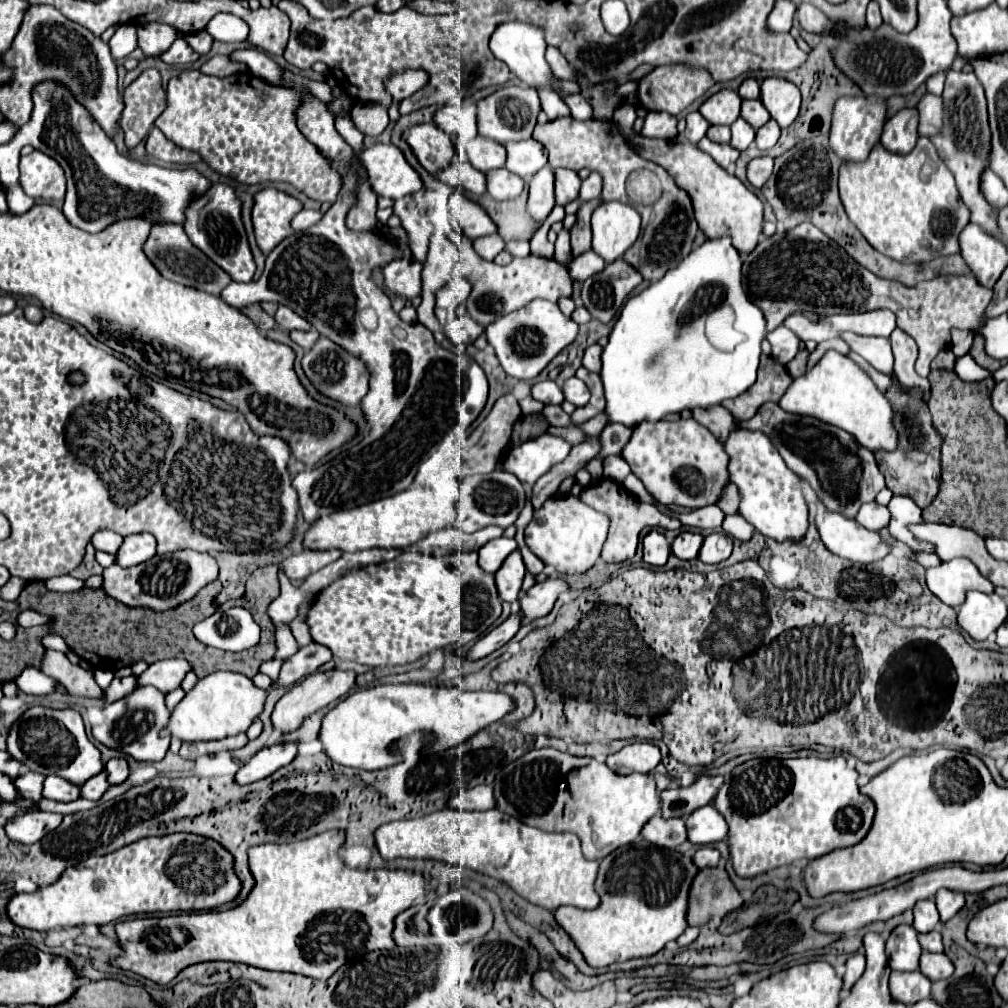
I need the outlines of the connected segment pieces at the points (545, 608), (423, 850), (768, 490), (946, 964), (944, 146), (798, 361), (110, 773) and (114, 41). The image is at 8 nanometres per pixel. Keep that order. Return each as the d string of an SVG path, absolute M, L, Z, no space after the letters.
M545 580L541 584L535 584L527 592L527 596L519 598L519 610L523 622L533 622L549 614L557 600L557 594L563 590L567 590L567 584L563 580Z
M445 808L421 818L381 824L373 836L383 860L423 858L469 868L505 882L517 896L547 910L565 904L581 910L599 906L599 896L595 896L593 888L599 864L581 854L577 836L569 832L551 834L519 824L519 820L503 816L503 812L495 808L487 812L459 812Z
M745 428L733 430L729 434L729 438L725 440L725 452L731 456L731 462L729 462L731 482L735 482L739 486L741 496L743 496L741 506L739 506L739 514L747 522L751 522L755 526L755 530L759 530L767 538L773 538L777 542L785 542L785 540L799 542L807 534L807 528L809 528L807 502L805 502L801 488L799 488L799 476L787 468L785 460L781 458L777 448L771 444L769 436L763 434L761 430L745 430Z
M923 952L921 960L919 960L919 970L931 980L943 980L947 976L951 976L951 972L955 970L951 960L945 954L931 954L931 952Z
M949 70L941 98L943 98L943 128L939 134L931 136L931 142L935 144L941 160L955 176L959 196L963 198L965 206L971 212L969 222L983 228L989 236L999 238L997 210L985 200L981 192L981 176L983 170L989 166L989 156L991 156L991 130L987 122L987 102L985 102L983 86L979 84L973 72L965 74L965 72Z
M801 348L801 350L797 352L797 356L787 364L789 374L791 374L793 378L801 376L801 374L807 370L807 360L809 360L809 350L807 350L807 348Z
M111 758L105 762L105 772L107 772L107 780L109 784L121 784L127 780L129 776L129 766L123 758Z
M129 23L119 26L113 38L109 40L109 46L115 60L127 58L138 47L136 26Z

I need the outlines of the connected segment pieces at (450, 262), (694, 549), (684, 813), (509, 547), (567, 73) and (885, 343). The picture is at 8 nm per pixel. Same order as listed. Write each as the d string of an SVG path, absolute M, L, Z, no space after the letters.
M437 234L431 236L427 258L423 260L423 272L421 272L423 302L417 308L417 314L419 314L419 322L433 332L437 330L437 320L433 316L435 292L449 282L457 258L459 258L459 250L455 242L451 242L447 236L437 236Z
M681 532L673 544L671 544L671 554L677 556L679 560L693 560L699 554L699 548L703 544L703 536L697 532Z
M701 774L687 788L673 788L661 792L661 816L663 818L687 818L701 806L707 806L719 786L723 784L723 776L707 776Z
M495 538L491 542L487 542L483 548L479 548L479 566L489 572L495 574L499 570L499 566L503 564L503 560L517 550L517 542L513 538Z
M547 46L547 52L545 52L545 58L547 58L547 64L551 66L551 72L553 76L561 78L561 80L577 80L575 76L575 70L567 64L565 56L555 48L555 46Z
M843 332L841 340L845 340L853 352L861 354L875 370L879 370L883 374L893 372L893 352L891 352L891 344L887 338L859 336L853 332Z

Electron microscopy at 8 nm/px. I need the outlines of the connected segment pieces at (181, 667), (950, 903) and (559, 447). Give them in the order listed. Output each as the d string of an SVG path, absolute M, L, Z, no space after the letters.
M163 660L151 664L137 680L139 686L155 686L167 694L181 686L187 672L191 672L191 664L187 660Z
M939 890L937 896L935 896L935 902L937 902L941 922L947 922L949 918L953 918L965 906L965 896L961 892Z
M541 434L531 438L517 448L511 448L503 456L503 470L515 474L521 484L531 486L539 476L543 476L551 466L563 462L571 446L557 436Z

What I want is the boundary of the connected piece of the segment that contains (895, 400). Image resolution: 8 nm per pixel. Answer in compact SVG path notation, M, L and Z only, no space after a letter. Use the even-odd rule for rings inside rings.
M891 374L891 380L893 380L893 384L885 390L885 398L893 406L893 426L899 434L899 442L897 442L897 448L893 452L877 450L875 460L879 464L879 470L885 476L887 488L893 494L909 496L909 498L915 500L915 504L919 508L925 508L927 504L931 504L931 500L939 492L939 480L941 480L941 462L939 462L939 458L941 458L943 438L933 428L927 404L923 404L921 398L911 396L909 388L899 384L897 376Z

